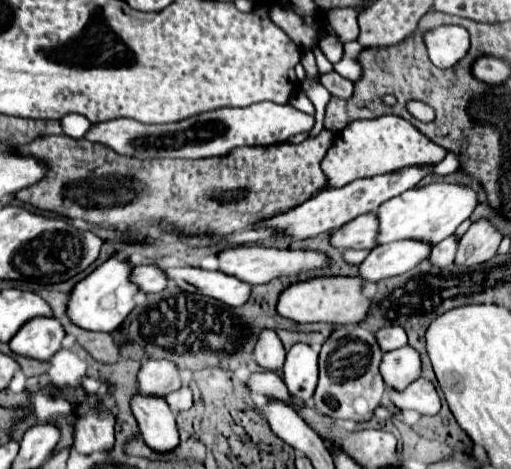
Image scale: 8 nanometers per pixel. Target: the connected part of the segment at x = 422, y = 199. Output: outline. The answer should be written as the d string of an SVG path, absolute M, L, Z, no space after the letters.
M431 183L419 189L405 191L403 195L397 195L395 199L389 199L377 209L377 221L379 221L379 233L377 233L377 245L391 243L391 241L423 241L429 247L435 247L473 213L477 205L477 195L471 187L463 185L447 185L447 183Z

